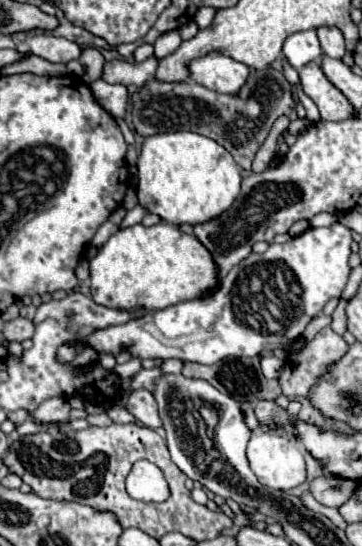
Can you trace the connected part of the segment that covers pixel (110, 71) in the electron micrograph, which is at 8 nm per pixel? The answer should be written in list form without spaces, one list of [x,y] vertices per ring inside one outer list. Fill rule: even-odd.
[[[156,57],[146,59],[144,63],[126,63],[126,61],[110,61],[104,67],[102,79],[108,83],[124,83],[124,85],[144,85],[144,81],[154,77],[154,69],[158,65]]]

